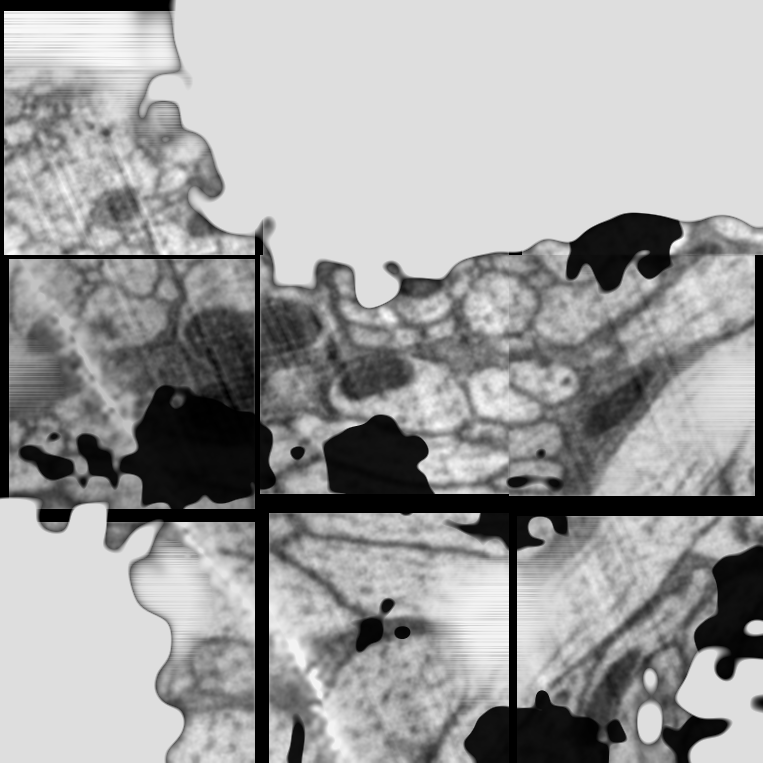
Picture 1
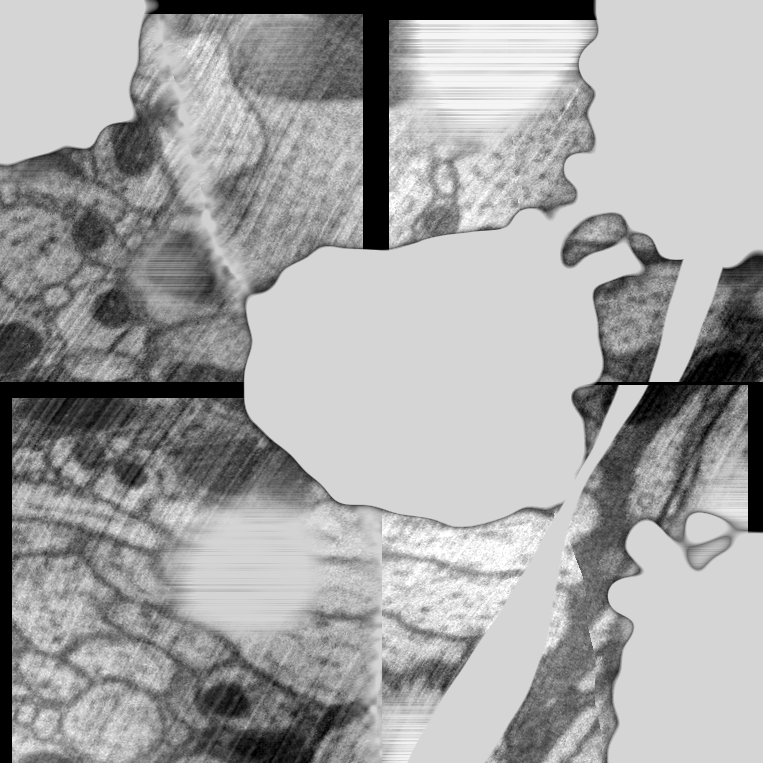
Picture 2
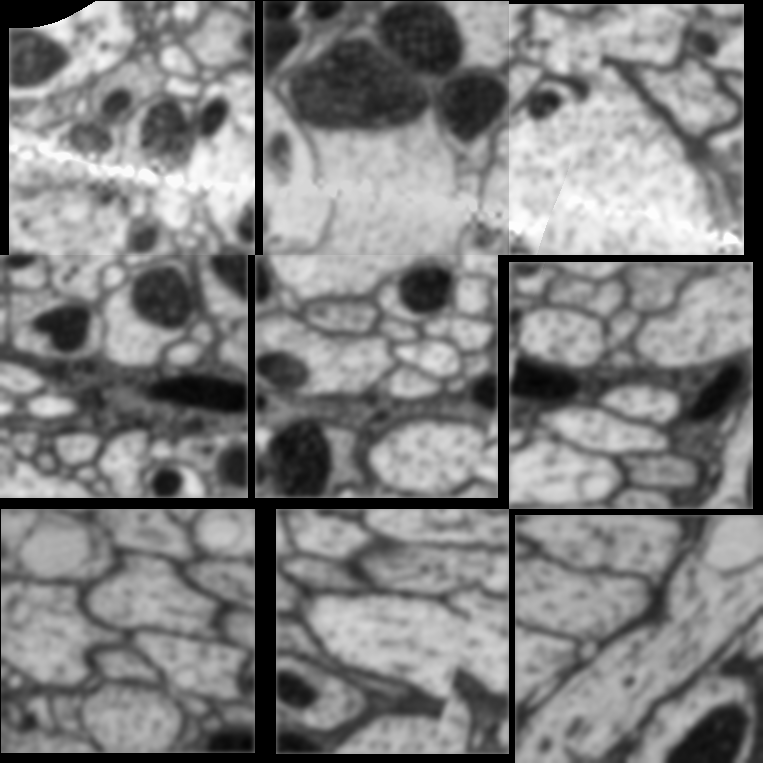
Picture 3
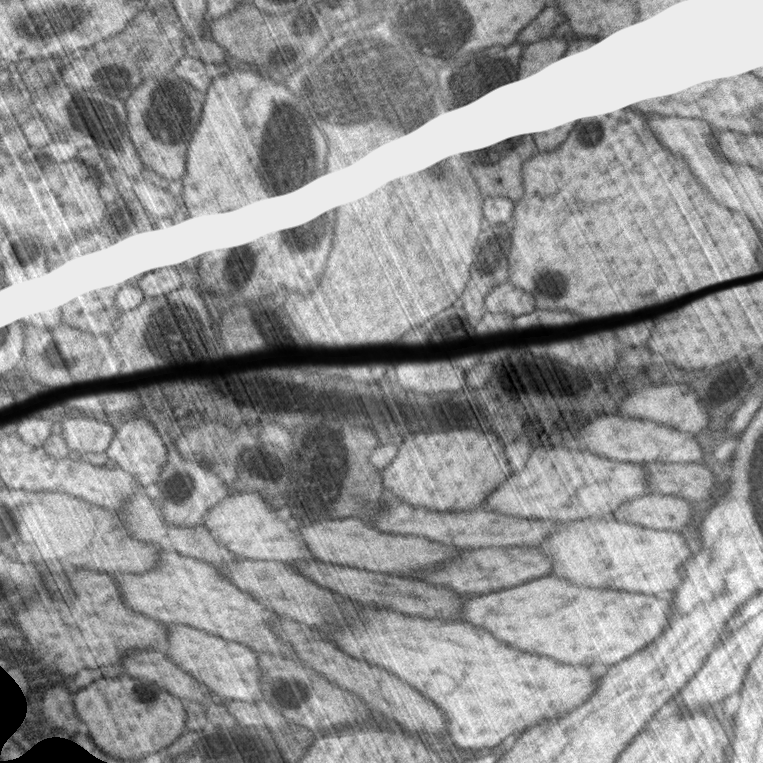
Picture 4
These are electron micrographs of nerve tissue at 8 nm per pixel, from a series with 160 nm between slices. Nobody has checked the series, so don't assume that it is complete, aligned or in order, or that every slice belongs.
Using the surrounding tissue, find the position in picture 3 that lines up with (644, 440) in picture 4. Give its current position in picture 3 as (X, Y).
(648, 440)

